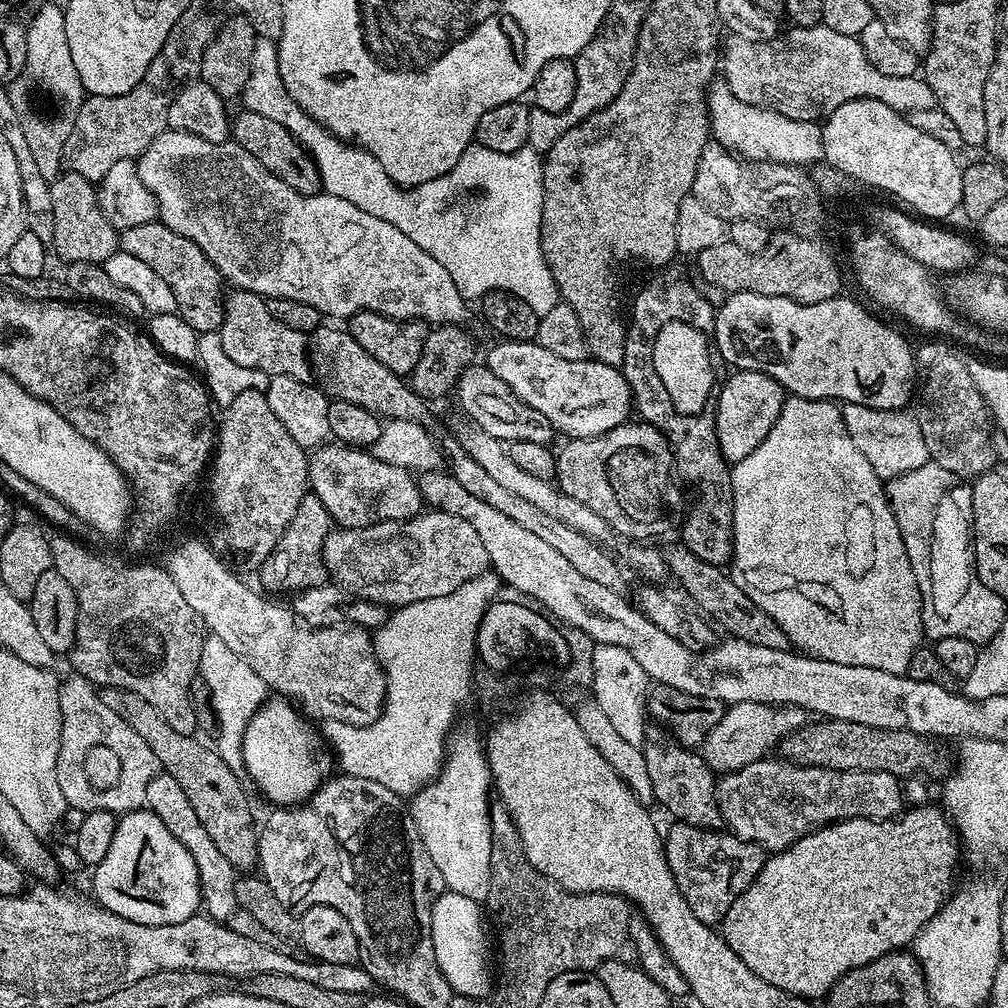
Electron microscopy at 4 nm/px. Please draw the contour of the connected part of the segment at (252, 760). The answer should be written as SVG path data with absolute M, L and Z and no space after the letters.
M283 698L265 700L250 718L244 735L244 772L272 806L303 804L333 775L333 753L323 735L312 727L313 721L305 718L291 700Z

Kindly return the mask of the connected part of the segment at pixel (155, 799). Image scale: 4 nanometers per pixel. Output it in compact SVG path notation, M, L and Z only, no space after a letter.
M160 770L150 780L150 786L146 786L144 803L147 811L158 814L158 818L162 818L166 830L170 830L170 834L174 834L174 838L178 838L178 842L186 846L190 858L194 858L203 911L213 920L226 922L237 908L234 886L238 879L238 870L233 864L226 862L225 856L218 851L218 846L214 846L210 834L206 834L206 826L198 822L198 814L194 814L194 806L190 806L190 798L186 798L186 790L182 790L182 786L178 786L177 780L170 778L168 772Z

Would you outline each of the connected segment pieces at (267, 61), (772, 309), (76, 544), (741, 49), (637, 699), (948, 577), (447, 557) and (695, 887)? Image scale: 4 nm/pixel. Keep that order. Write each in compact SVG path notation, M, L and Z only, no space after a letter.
M257 39L254 46L254 58L250 58L250 78L242 93L243 107L254 114L263 114L278 122L278 126L286 126L288 133L306 149L312 157L316 172L320 175L321 189L329 196L346 198L346 202L358 206L358 210L366 210L366 214L374 214L374 218L382 218L382 222L390 222L390 226L398 226L410 242L418 242L430 258L442 262L446 270L454 278L460 292L465 294L483 294L494 290L506 290L518 294L522 302L527 302L534 314L544 316L554 306L561 303L560 291L556 285L554 274L544 257L540 245L540 223L544 209L544 162L541 153L527 147L514 154L498 154L498 150L486 150L481 144L473 143L458 158L454 170L442 174L442 178L434 178L430 182L422 182L418 186L405 190L395 184L382 170L382 162L374 158L365 148L349 141L340 140L329 128L324 128L286 90L282 82L282 74L278 72L277 41Z
M733 292L725 300L728 301L726 301L725 304L722 306L719 305L718 311L716 313L716 335L714 337L716 342L716 349L720 351L720 359L725 365L733 364L731 367L736 370L744 369L746 371L761 371L762 374L769 375L770 378L776 379L777 382L784 387L784 391L786 391L786 393L793 396L801 396L802 398L806 398L807 400L831 400L833 402L843 402L844 404L861 404L862 406L870 406L871 408L877 408L878 410L904 410L909 407L908 399L911 398L912 391L914 391L915 393L918 388L918 380L916 384L916 360L914 357L912 357L912 348L910 345L907 344L906 341L904 341L904 336L902 333L895 332L895 330L892 329L890 325L883 324L883 322L880 321L879 318L876 316L871 316L871 314L868 313L862 305L855 304L855 302L852 300L844 299L827 300L826 302L818 302L817 304L799 304L798 302L794 302L790 298L774 298L773 296L767 296L766 294L750 294L749 292Z
M56 534L56 537L53 535L50 540L53 569L58 574L62 574L62 578L66 578L66 582L70 582L70 586L74 586L74 594L78 598L78 606L80 607L78 626L76 627L76 645L72 647L70 653L71 671L77 676L85 676L91 684L105 688L130 690L134 694L138 694L138 698L146 698L146 702L150 702L150 706L154 706L154 710L158 710L158 714L162 714L162 718L166 718L166 722L170 722L170 726L174 726L174 730L178 730L178 734L193 735L197 731L197 727L190 702L190 686L200 670L202 646L206 635L204 624L198 618L198 614L194 614L193 608L186 603L186 598L182 598L178 586L174 586L174 578L170 578L170 574L163 567L155 568L152 564L111 564L110 561L95 556L90 549L83 548L80 544L83 543L79 539L67 534Z
M824 23L813 28L799 26L789 27L789 32L776 35L766 42L750 42L741 36L729 35L722 44L722 78L734 90L734 94L747 104L771 106L777 112L786 114L795 120L819 121L827 117L842 102L850 102L858 98L870 98L878 102L886 102L896 112L930 112L937 107L934 90L919 75L894 78L894 74L882 74L878 66L868 61L866 50L862 50L859 39L855 36L838 34L838 30L830 30Z
M596 644L591 695L598 702L598 706L602 706L602 714L606 714L606 718L610 718L610 722L618 730L619 736L625 742L630 742L630 746L635 748L644 746L649 687L650 681L646 670L642 670L642 666L638 666L638 662L634 662L634 654L630 654L630 650L613 644Z
M931 462L918 466L918 470L906 470L906 474L898 474L894 479L887 481L886 491L888 493L888 505L892 508L894 518L898 522L898 530L902 534L902 542L906 546L906 554L910 558L910 566L914 570L914 578L918 582L918 590L920 591L920 617L924 620L924 636L929 641L935 642L942 638L966 638L970 642L974 642L977 646L983 646L988 640L994 638L999 632L1006 619L1006 601L998 598L998 594L994 594L994 590L990 590L978 578L976 573L976 554L972 543L972 486L971 483L965 482L954 473L950 473L945 467L938 466Z
M424 510L408 520L378 522L365 528L337 527L324 539L324 565L329 577L333 581L336 579L335 583L345 593L348 591L349 597L383 604L392 610L426 598L450 594L473 576L485 575L490 568L486 546L482 546L482 538L478 538L474 526L470 526L470 522L462 522L462 518L454 514L439 510Z
M679 822L669 825L662 839L664 857L674 874L674 882L678 882L678 890L686 898L690 910L694 910L698 922L719 925L730 906L734 906L734 898L758 878L766 859L766 849L727 830L699 828Z

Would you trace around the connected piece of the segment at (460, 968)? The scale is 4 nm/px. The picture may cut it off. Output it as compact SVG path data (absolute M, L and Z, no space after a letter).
M445 890L432 904L432 941L438 970L442 970L455 995L482 1000L493 991L494 948L481 901Z

